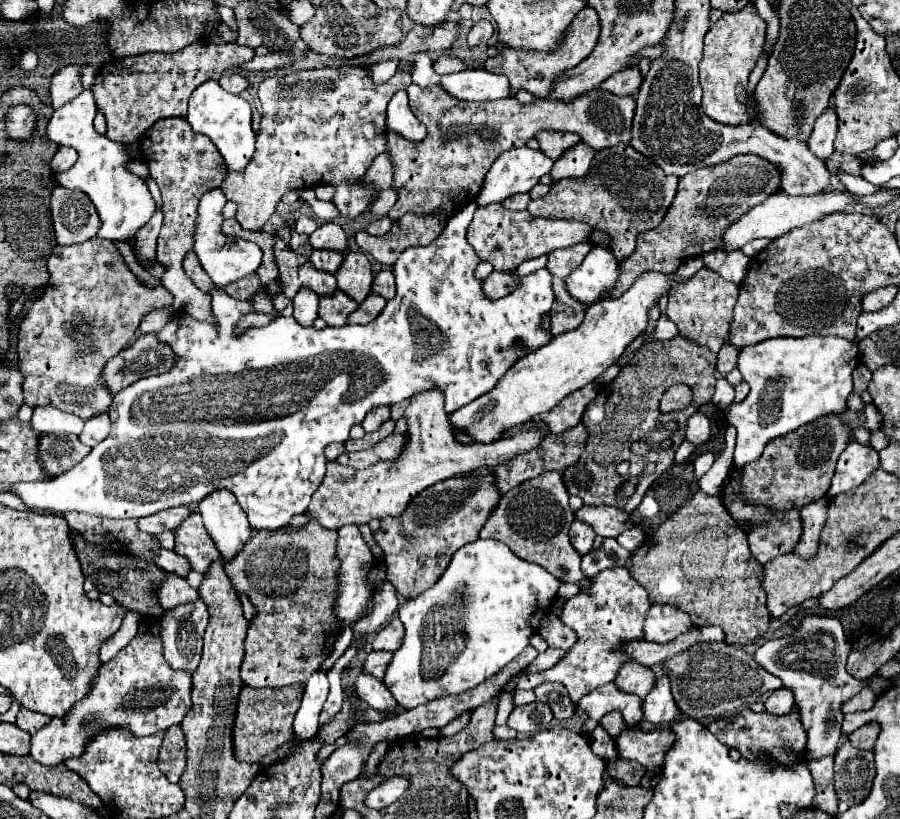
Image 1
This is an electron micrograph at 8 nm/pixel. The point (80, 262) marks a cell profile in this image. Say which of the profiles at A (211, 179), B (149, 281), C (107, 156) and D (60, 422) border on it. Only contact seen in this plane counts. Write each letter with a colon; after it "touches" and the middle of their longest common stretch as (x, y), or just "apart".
A: touches (168, 292)
B: touches (131, 270)
C: touches (105, 238)
D: touches (62, 410)

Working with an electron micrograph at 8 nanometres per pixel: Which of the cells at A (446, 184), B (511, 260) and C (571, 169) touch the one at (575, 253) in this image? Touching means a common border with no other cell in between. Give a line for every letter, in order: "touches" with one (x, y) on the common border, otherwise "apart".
A: apart
B: touches (569, 246)
C: apart

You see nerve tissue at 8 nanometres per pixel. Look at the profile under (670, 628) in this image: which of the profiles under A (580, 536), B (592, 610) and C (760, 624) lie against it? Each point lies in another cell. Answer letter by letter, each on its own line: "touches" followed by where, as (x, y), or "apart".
A: apart
B: touches (644, 621)
C: touches (678, 608)

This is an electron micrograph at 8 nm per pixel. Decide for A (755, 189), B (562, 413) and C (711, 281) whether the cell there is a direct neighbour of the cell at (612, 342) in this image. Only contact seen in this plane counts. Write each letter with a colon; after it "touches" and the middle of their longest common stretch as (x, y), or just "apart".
A: touches (638, 276)
B: touches (564, 397)
C: touches (676, 285)

